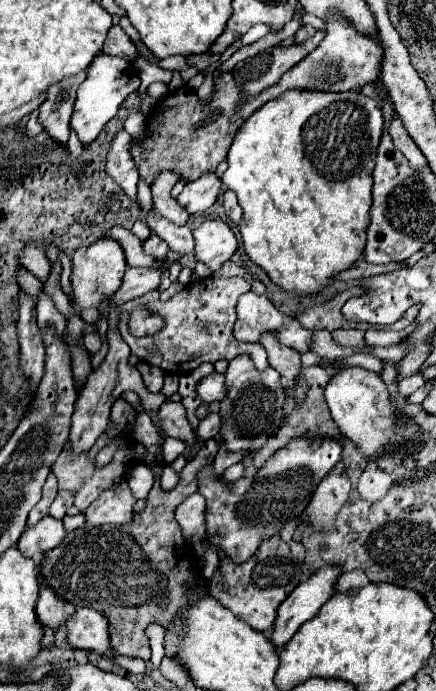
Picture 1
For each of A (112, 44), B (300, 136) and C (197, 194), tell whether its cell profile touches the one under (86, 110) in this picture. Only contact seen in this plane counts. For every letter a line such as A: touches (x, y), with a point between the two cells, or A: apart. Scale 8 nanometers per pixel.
A: touches (116, 56)
B: apart
C: apart

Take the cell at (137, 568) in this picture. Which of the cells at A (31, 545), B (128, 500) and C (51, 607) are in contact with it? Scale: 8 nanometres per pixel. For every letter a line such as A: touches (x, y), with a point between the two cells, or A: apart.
A: touches (52, 548)
B: touches (111, 524)
C: touches (55, 593)

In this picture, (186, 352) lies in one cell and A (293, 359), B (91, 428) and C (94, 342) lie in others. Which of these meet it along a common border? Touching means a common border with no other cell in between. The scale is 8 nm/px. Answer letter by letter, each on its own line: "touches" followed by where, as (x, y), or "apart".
A: touches (266, 353)
B: touches (120, 332)
C: apart

